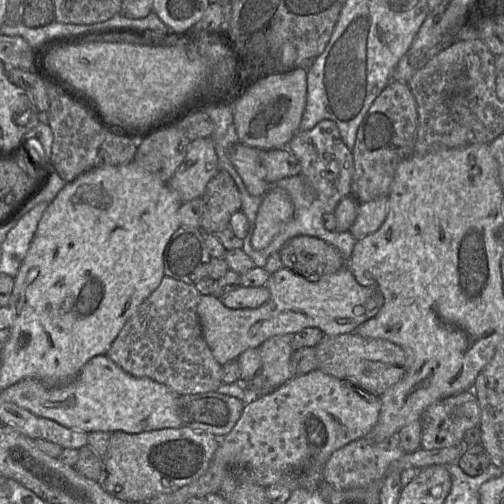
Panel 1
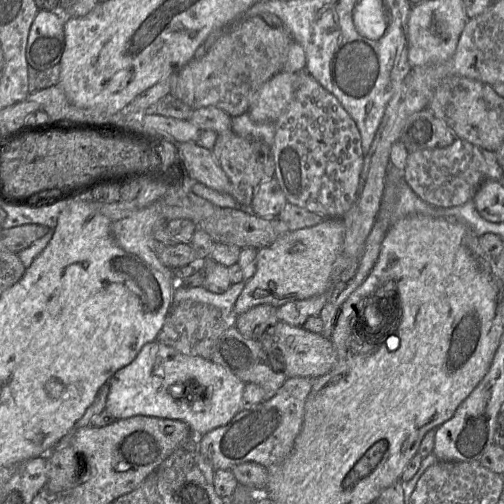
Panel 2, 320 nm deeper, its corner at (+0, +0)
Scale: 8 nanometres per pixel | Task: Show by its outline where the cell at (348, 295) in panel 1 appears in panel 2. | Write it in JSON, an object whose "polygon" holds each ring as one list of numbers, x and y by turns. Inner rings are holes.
{"polygon":[[325,218,311,227,294,231,284,229,275,242,258,249,255,274,247,281,233,307,236,317,257,305,269,304,279,308,287,302,307,299,327,291,344,232,341,218]]}

